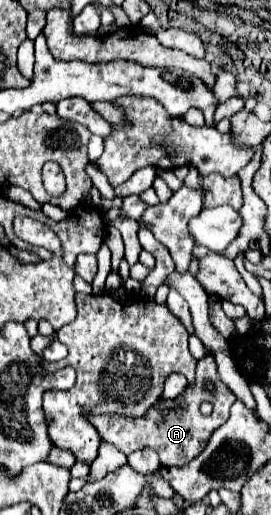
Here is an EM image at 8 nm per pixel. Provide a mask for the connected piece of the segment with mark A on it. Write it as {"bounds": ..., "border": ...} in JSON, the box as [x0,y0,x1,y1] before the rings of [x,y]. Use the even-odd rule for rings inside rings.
{"bounds":[89,354,235,466],"border":[[[207,354],[207,358],[197,362],[197,378],[193,386],[187,386],[181,398],[177,400],[161,400],[155,408],[151,408],[143,418],[115,418],[115,416],[89,416],[93,426],[97,428],[101,440],[113,444],[119,452],[131,454],[135,450],[143,448],[153,448],[163,466],[185,466],[191,462],[207,444],[207,438],[227,422],[229,418],[229,408],[235,402],[233,392],[217,378],[217,368],[215,368],[215,358]],[[205,382],[213,384],[213,390],[209,392],[205,388]],[[201,402],[211,402],[215,408],[209,416],[201,416],[199,404]]]}

